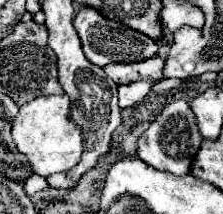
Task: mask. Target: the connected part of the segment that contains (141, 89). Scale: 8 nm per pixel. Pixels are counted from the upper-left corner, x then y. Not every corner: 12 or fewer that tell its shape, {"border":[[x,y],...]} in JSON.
{"border":[[149,81],[119,87],[119,107],[131,107],[151,89]]}

